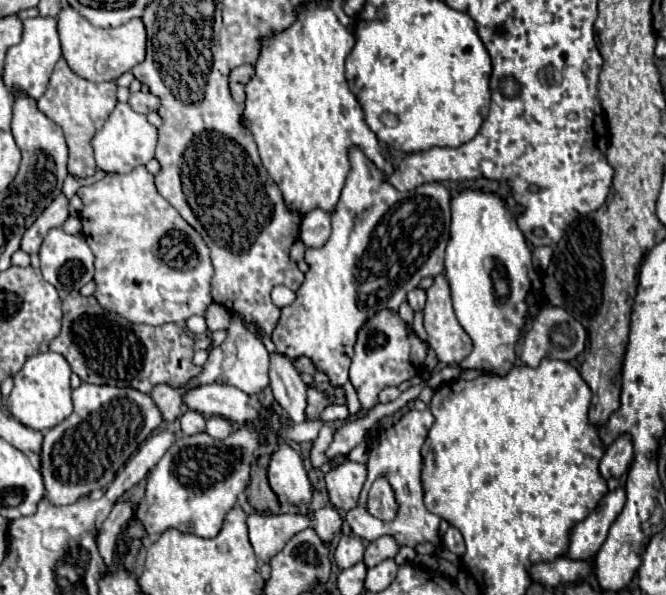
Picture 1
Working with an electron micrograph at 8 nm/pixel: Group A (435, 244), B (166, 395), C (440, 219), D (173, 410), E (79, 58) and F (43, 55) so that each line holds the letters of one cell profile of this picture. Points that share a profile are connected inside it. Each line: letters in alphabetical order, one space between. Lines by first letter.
A C
B D
E
F

